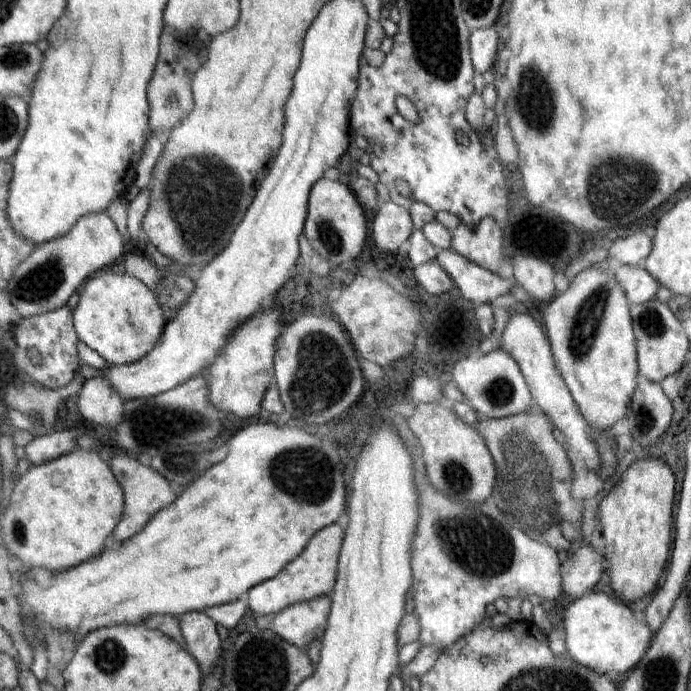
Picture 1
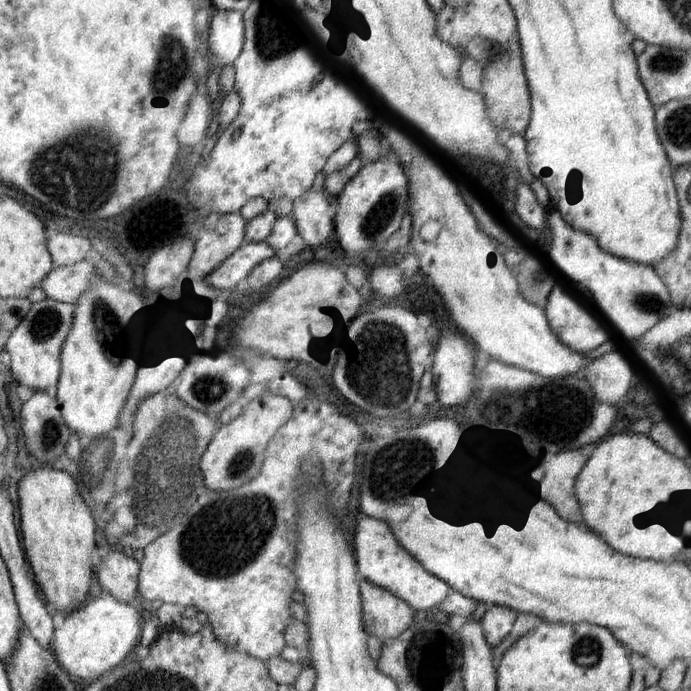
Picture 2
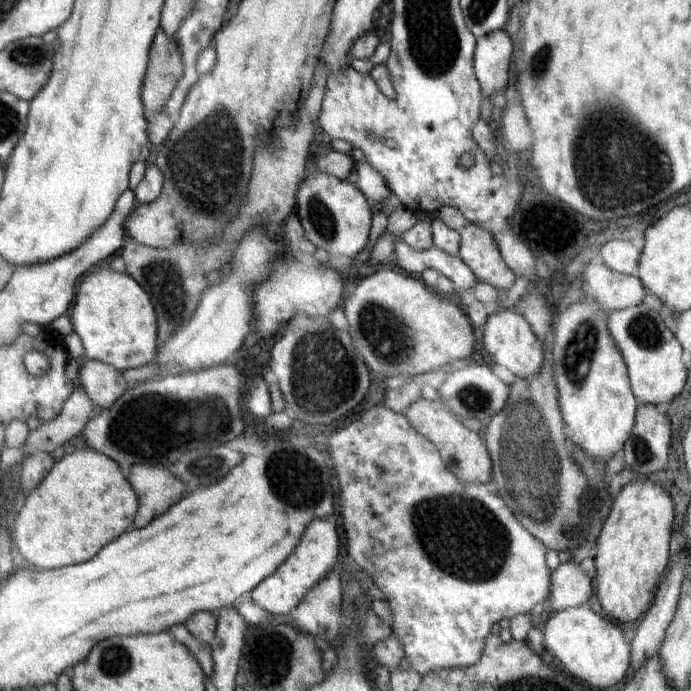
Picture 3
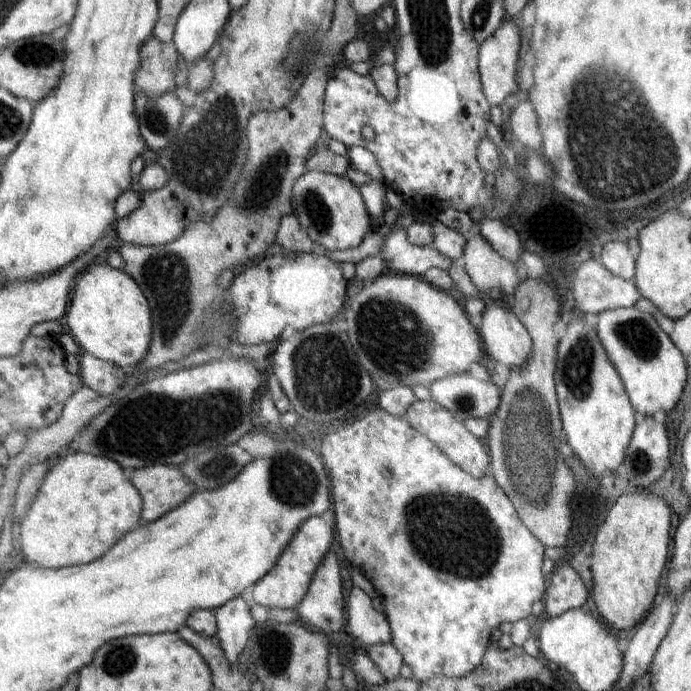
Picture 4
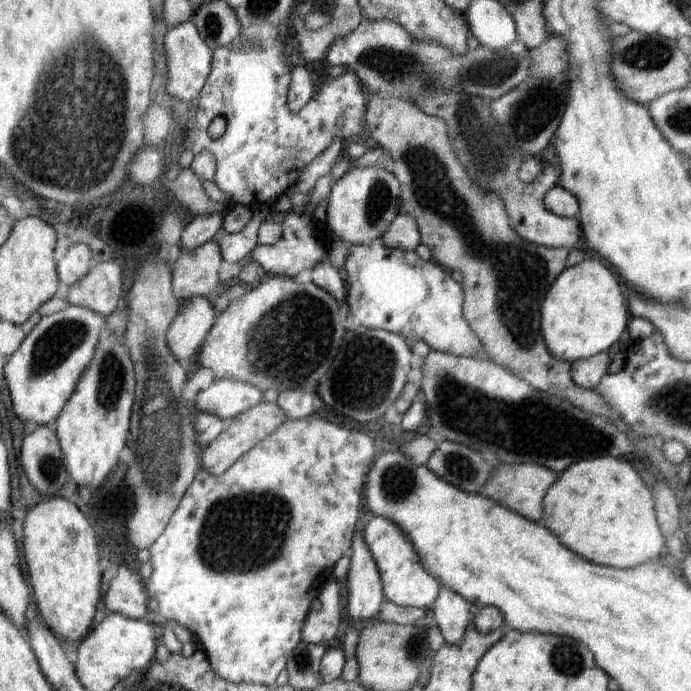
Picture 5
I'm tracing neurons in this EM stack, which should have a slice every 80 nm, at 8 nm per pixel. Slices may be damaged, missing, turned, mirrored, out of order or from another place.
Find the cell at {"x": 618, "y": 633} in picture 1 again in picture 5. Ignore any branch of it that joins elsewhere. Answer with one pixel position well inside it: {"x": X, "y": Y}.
{"x": 120, "y": 647}

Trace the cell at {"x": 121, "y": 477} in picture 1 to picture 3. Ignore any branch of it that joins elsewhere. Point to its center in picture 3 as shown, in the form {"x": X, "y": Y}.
{"x": 158, "y": 488}

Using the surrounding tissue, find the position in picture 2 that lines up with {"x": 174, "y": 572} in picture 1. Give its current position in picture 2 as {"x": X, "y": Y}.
{"x": 526, "y": 564}

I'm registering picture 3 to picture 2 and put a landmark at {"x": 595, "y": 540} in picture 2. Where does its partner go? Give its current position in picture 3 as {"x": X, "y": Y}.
{"x": 108, "y": 551}

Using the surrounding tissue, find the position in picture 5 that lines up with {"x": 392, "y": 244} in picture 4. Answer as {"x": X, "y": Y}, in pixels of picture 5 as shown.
{"x": 298, "y": 244}

